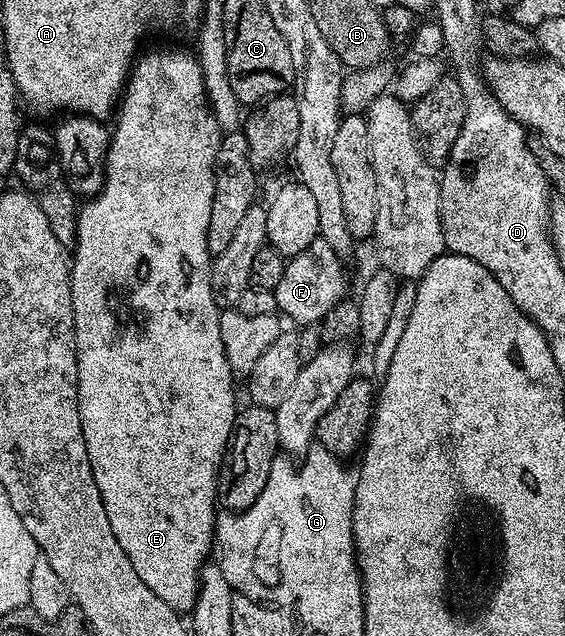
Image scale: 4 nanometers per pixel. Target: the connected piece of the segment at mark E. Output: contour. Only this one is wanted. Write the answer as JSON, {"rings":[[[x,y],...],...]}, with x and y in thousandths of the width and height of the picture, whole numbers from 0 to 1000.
{"rings":[[[285,74],[280,80],[264,80],[248,88],[235,101],[235,110],[228,119],[228,129],[221,134],[221,148],[205,176],[207,201],[202,198],[196,206],[193,222],[193,247],[186,259],[186,291],[173,307],[163,308],[158,319],[142,327],[136,340],[136,379],[133,393],[126,401],[126,425],[122,440],[126,442],[126,480],[129,481],[129,528],[136,538],[136,629],[140,631],[140,656],[147,668],[147,693],[154,700],[154,719],[161,725],[161,744],[168,763],[175,763],[175,781],[182,781],[182,800],[189,800],[189,819],[196,819],[196,838],[204,838],[204,851],[225,869],[239,901],[246,901],[246,914],[274,932],[274,939],[288,939],[303,958],[315,964],[340,962],[349,929],[356,925],[356,895],[372,877],[370,865],[375,868],[381,860],[381,830],[384,811],[388,808],[388,792],[384,788],[384,739],[391,736],[391,723],[398,720],[398,706],[405,701],[405,689],[412,686],[412,665],[419,659],[423,632],[419,634],[419,615],[412,610],[416,591],[409,574],[402,568],[402,555],[395,549],[395,524],[391,522],[391,489],[384,469],[377,465],[377,450],[373,448],[373,423],[377,410],[366,392],[366,354],[373,347],[373,316],[381,310],[381,285],[377,283],[377,261],[384,237],[391,233],[391,214],[395,211],[391,198],[381,190],[381,184],[370,170],[370,154],[363,149],[363,127],[359,124],[359,108],[356,96],[340,79],[326,80],[320,74]]]}

